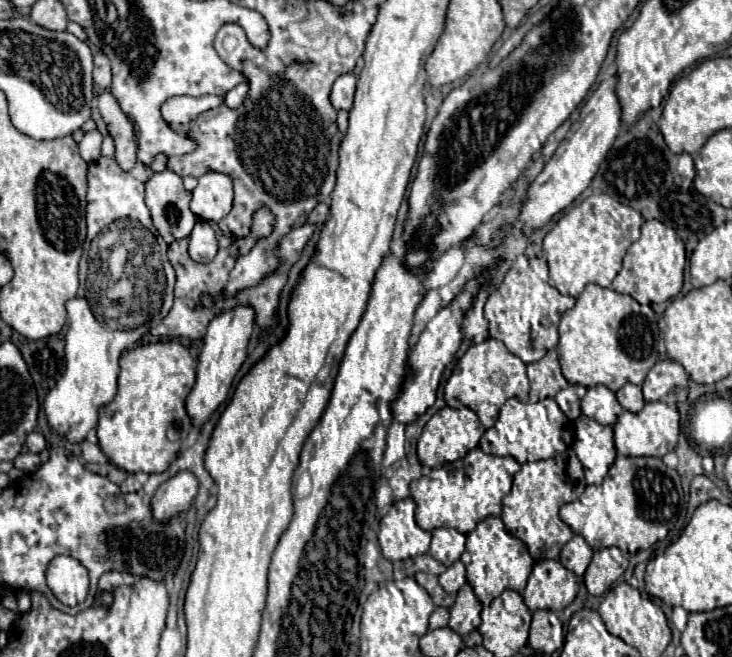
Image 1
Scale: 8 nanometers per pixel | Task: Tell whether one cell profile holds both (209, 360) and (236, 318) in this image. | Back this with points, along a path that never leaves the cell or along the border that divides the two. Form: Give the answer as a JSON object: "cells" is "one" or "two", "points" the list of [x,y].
{"cells":"one","points":[[214,347],[219,335],[232,331]]}

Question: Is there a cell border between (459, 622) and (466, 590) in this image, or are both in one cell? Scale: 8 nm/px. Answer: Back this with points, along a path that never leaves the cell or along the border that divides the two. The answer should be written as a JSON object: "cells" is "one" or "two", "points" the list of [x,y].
{"cells":"one","points":[[467,607]]}

